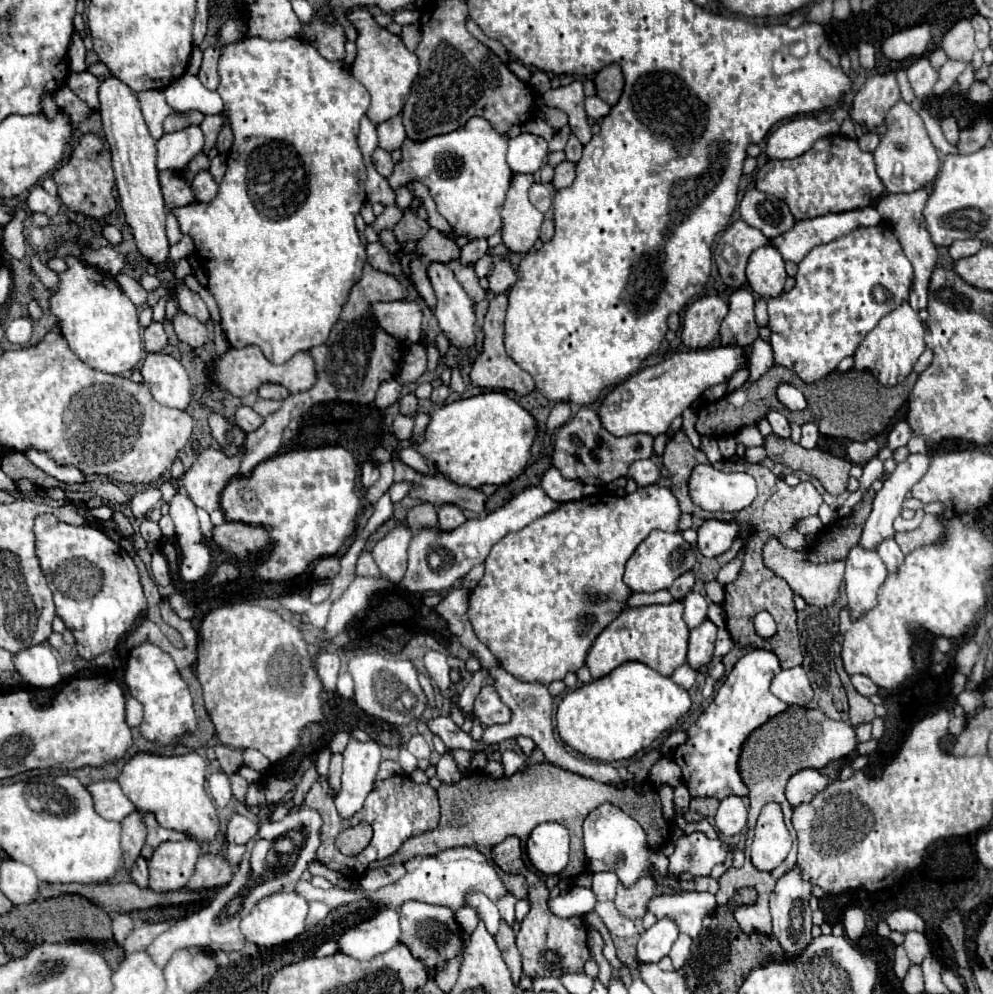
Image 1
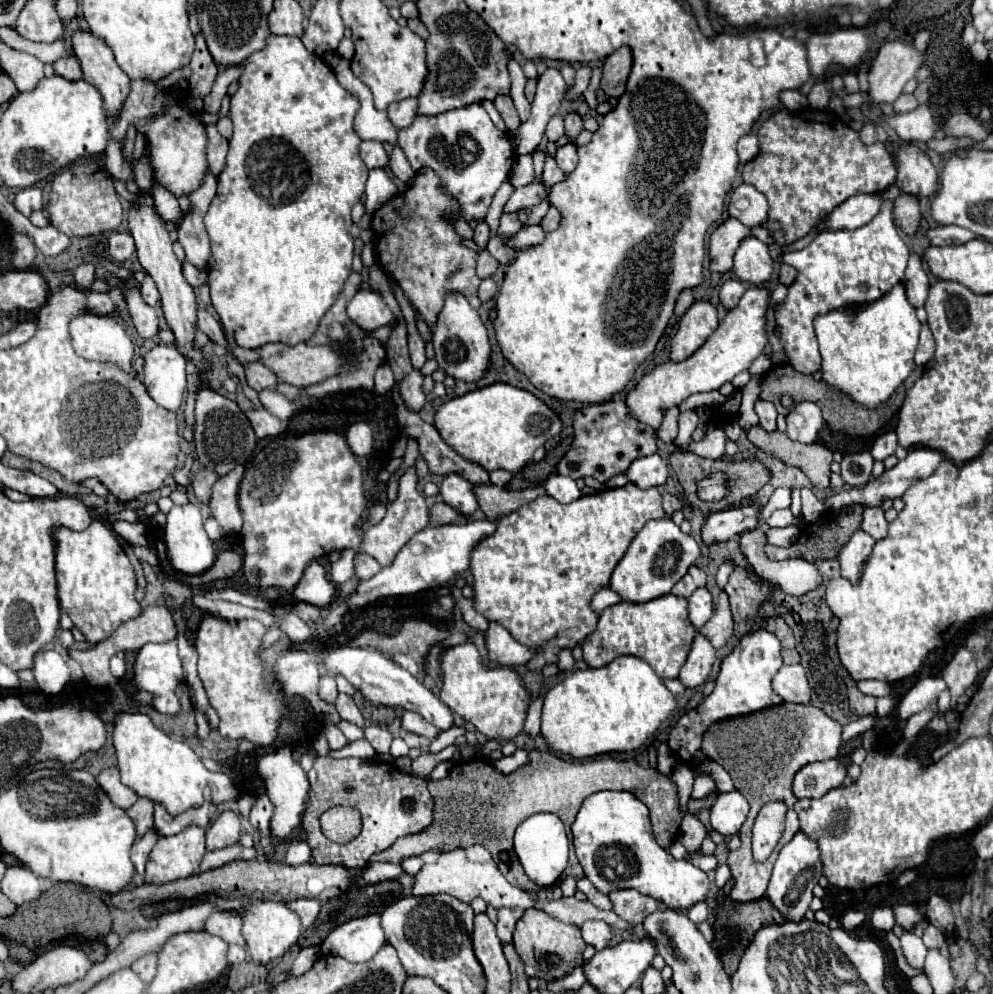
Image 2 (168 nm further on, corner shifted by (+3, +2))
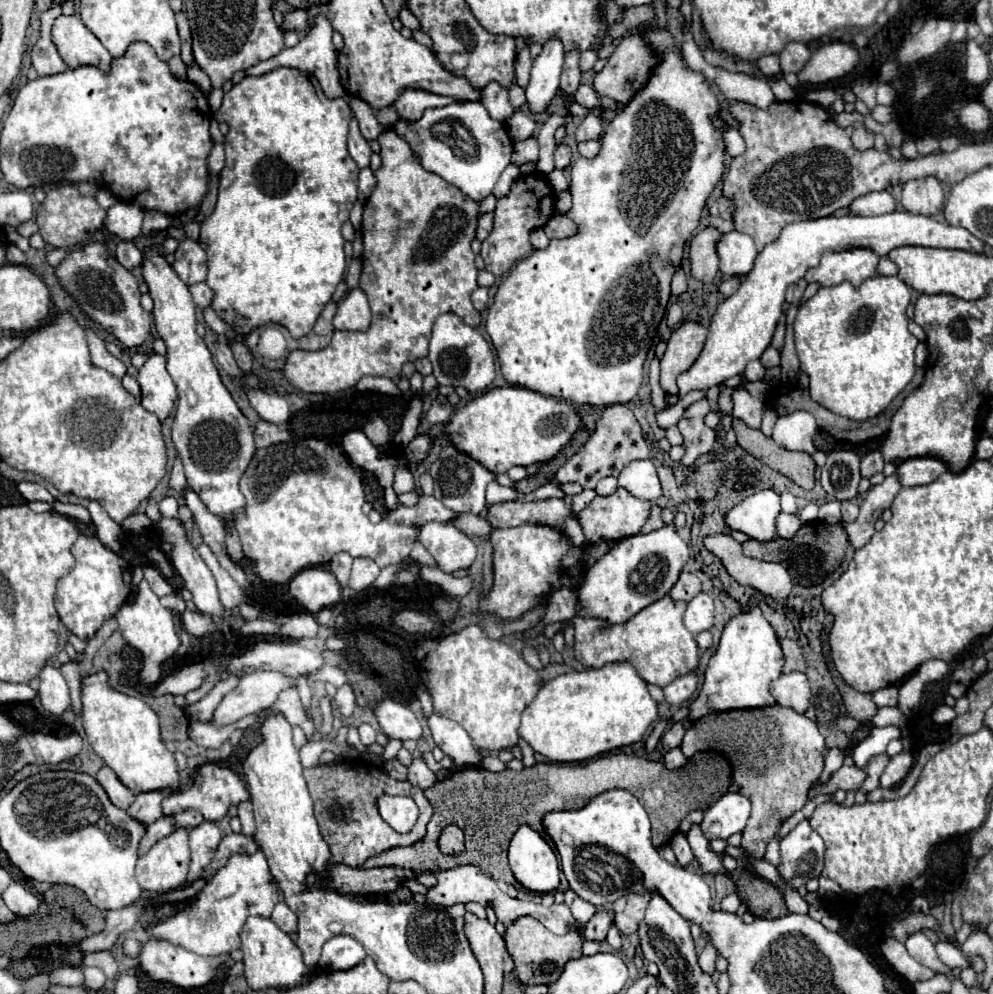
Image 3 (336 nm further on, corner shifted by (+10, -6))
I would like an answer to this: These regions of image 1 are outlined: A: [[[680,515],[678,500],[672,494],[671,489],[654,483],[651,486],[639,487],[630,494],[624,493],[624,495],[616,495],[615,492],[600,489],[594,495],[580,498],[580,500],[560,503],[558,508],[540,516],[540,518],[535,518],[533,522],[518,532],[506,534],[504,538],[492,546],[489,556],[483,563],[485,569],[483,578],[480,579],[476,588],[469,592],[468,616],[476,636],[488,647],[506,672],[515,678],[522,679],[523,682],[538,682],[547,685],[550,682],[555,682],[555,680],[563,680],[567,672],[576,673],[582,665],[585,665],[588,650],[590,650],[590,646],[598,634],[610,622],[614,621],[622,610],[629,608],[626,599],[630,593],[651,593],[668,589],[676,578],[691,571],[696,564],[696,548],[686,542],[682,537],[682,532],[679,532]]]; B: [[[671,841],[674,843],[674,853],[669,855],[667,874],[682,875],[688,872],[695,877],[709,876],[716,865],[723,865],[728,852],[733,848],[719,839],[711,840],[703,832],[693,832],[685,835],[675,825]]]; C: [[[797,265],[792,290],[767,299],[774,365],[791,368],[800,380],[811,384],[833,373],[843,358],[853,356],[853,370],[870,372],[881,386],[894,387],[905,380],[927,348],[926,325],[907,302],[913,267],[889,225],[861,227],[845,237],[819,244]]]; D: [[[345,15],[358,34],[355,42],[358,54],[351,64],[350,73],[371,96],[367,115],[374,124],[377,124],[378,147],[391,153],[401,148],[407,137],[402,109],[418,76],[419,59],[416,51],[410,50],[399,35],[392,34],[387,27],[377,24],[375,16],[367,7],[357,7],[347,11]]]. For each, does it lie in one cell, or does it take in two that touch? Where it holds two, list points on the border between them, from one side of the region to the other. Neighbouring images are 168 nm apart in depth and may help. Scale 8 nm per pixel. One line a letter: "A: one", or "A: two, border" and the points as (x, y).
A: two, border (678, 531), (654, 528), (633, 550), (625, 561), (622, 574), (622, 581), (631, 592)
B: one
C: two, border (906, 302), (902, 301), (888, 311), (861, 339), (853, 351), (853, 355)
D: two, border (401, 113), (395, 114), (377, 125)

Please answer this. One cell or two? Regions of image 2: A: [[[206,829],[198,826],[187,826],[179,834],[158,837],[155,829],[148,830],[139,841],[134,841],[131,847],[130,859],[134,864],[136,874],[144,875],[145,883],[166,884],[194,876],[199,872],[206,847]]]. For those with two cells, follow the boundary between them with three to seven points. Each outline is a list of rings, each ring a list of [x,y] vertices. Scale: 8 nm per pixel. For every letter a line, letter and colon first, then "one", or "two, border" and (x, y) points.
A: two, border (158, 837), (148, 853), (144, 875)

